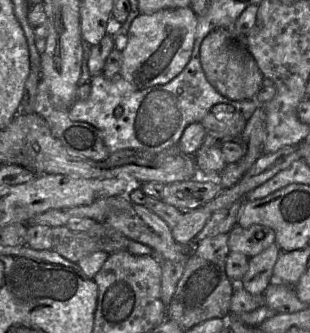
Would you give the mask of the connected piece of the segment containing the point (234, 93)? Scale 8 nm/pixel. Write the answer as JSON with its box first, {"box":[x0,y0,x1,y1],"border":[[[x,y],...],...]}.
{"box":[200,28,264,101],"border":[[[225,28],[211,31],[202,41],[200,61],[209,84],[222,96],[233,101],[255,100],[264,79],[248,49],[237,42]]]}

